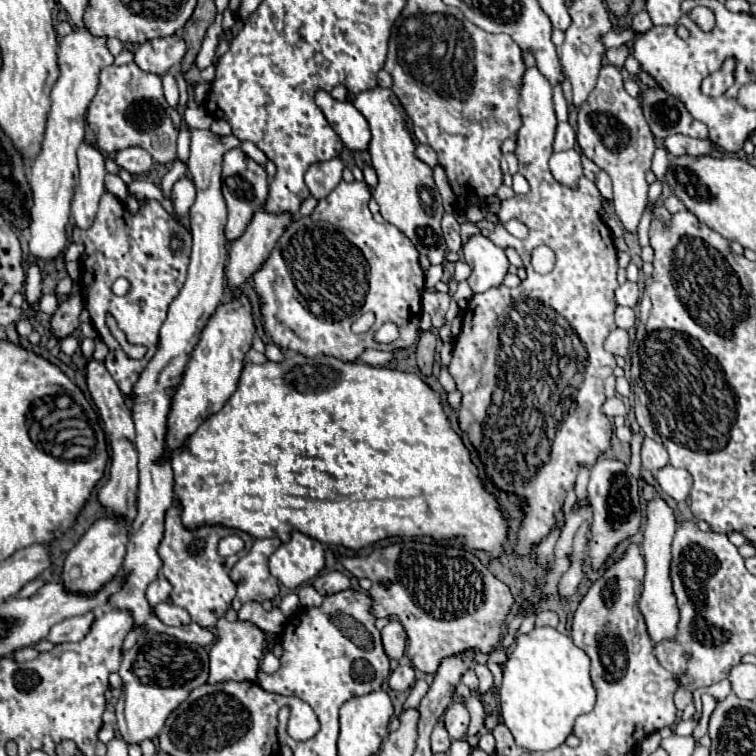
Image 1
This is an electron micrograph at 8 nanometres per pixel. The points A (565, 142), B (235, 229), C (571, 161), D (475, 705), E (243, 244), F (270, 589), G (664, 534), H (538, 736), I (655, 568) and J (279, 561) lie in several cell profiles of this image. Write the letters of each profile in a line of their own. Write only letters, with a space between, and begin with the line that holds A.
A
B
C
D
E
F
G I
H
J

